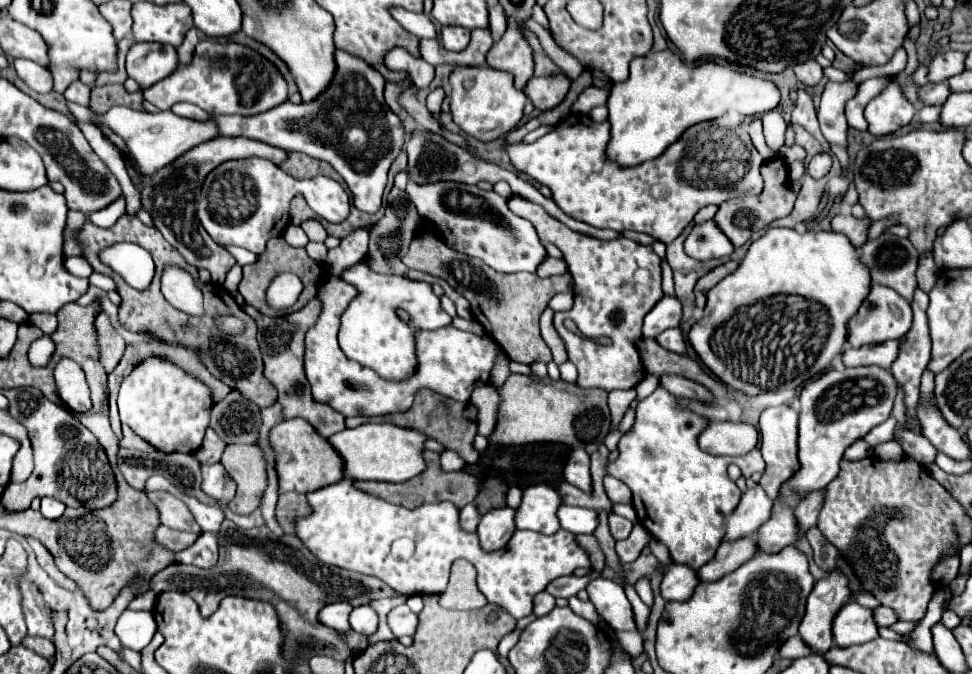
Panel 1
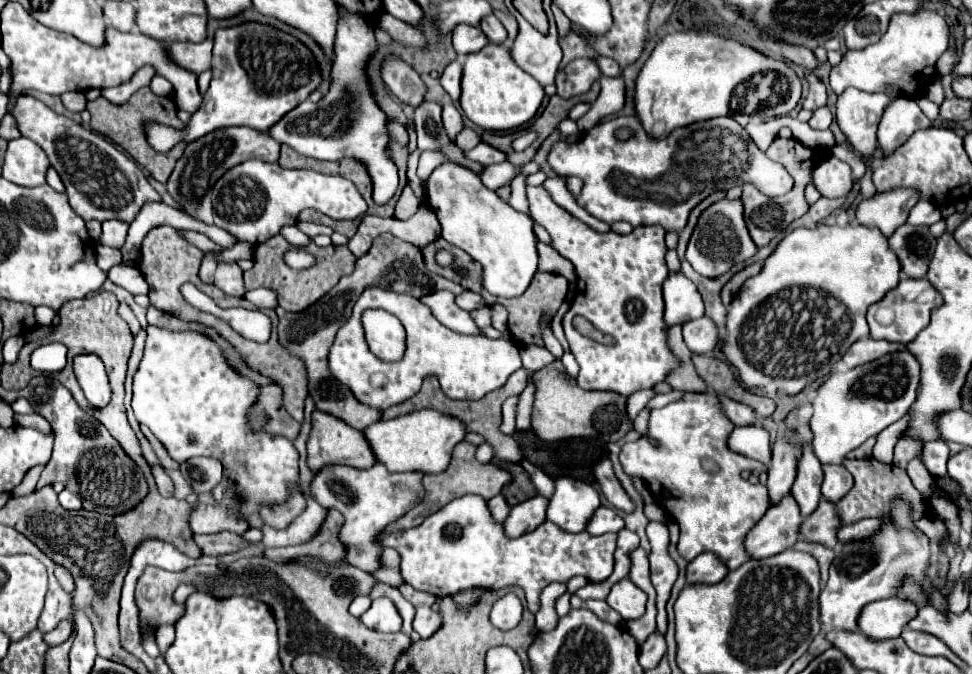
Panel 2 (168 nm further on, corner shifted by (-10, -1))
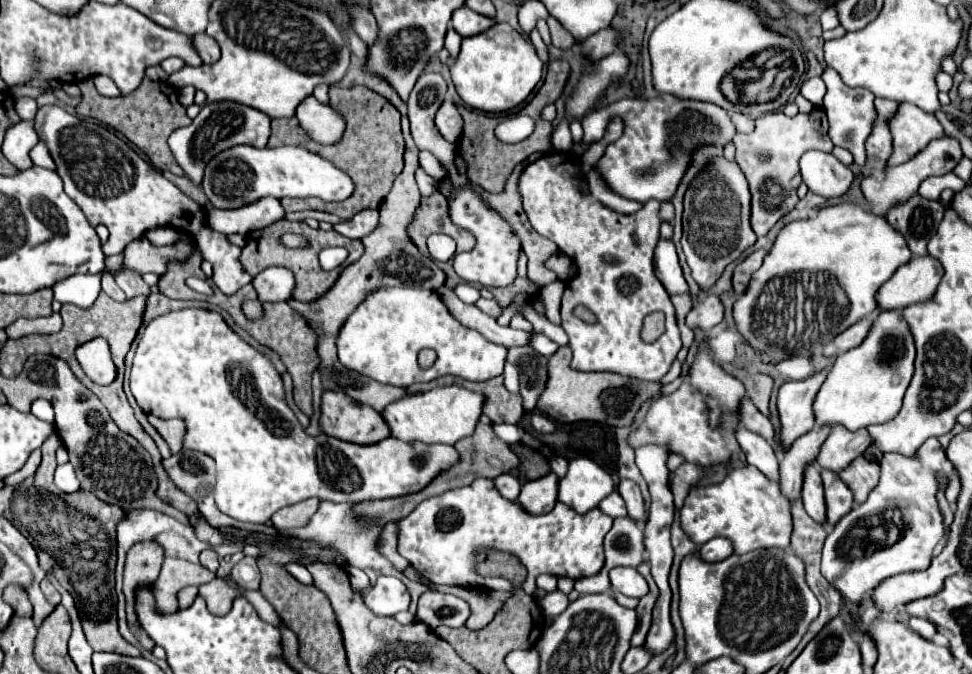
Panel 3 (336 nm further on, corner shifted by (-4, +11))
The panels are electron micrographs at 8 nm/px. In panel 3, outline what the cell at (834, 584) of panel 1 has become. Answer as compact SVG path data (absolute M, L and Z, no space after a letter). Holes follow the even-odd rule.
M937 438L925 440L917 456L911 458L901 454L883 456L879 462L879 484L863 504L855 506L835 524L823 546L821 572L843 598L861 602L865 592L877 588L885 578L929 568L933 550L945 536L943 514L937 502L937 474L943 472L945 462L947 456Z

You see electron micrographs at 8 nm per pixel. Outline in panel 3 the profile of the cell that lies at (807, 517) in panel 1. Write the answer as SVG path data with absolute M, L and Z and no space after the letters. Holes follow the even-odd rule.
M837 424L837 428L831 428L829 438L821 446L821 452L817 456L817 466L829 468L833 472L841 472L847 468L851 460L861 456L871 444L871 436L865 428L857 432L849 432Z

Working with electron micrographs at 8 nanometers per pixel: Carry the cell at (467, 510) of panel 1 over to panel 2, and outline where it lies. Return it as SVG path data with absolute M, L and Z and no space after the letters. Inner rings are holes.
M501 494L491 498L487 506L489 506L489 512L495 518L495 522L503 522L507 518L507 514L509 514L509 506L507 506L507 502L505 502L505 498Z

